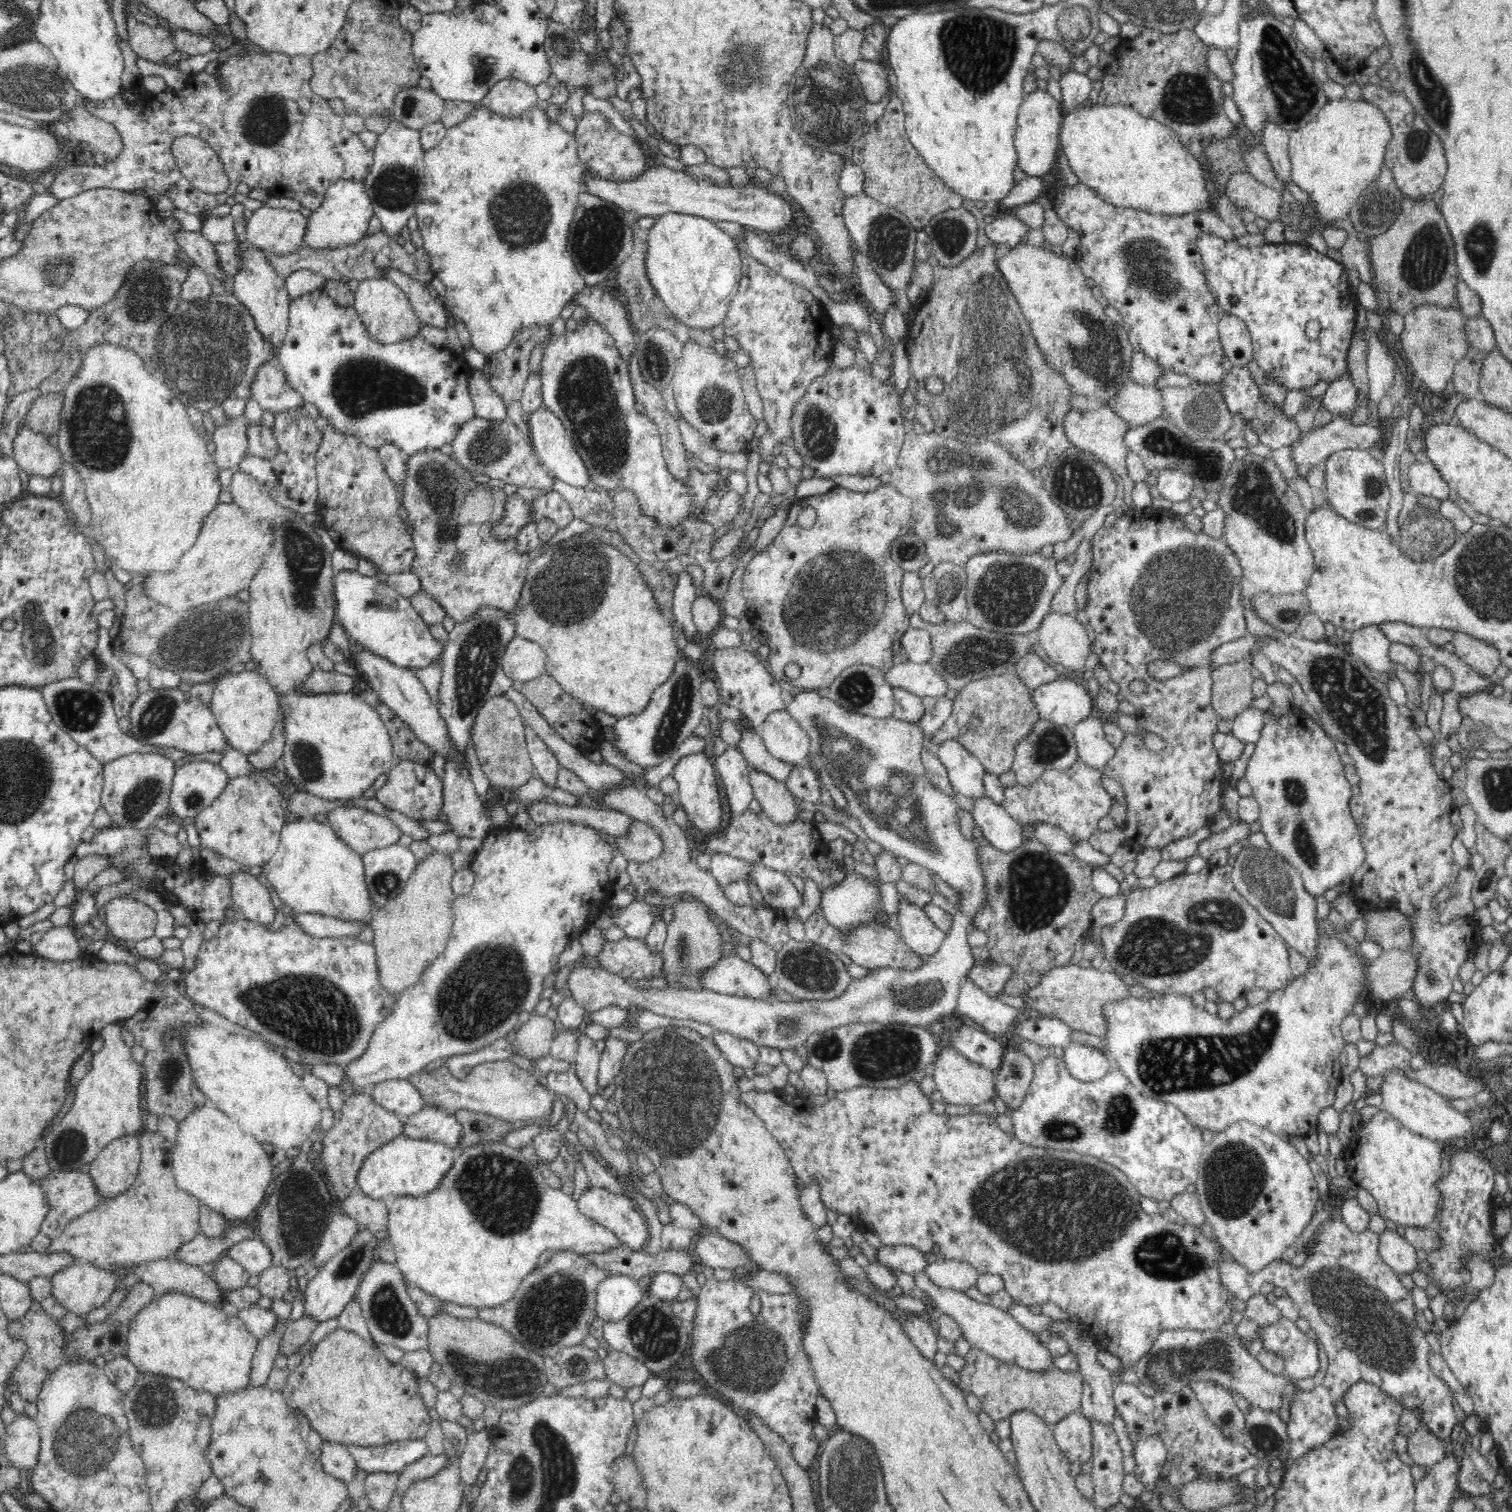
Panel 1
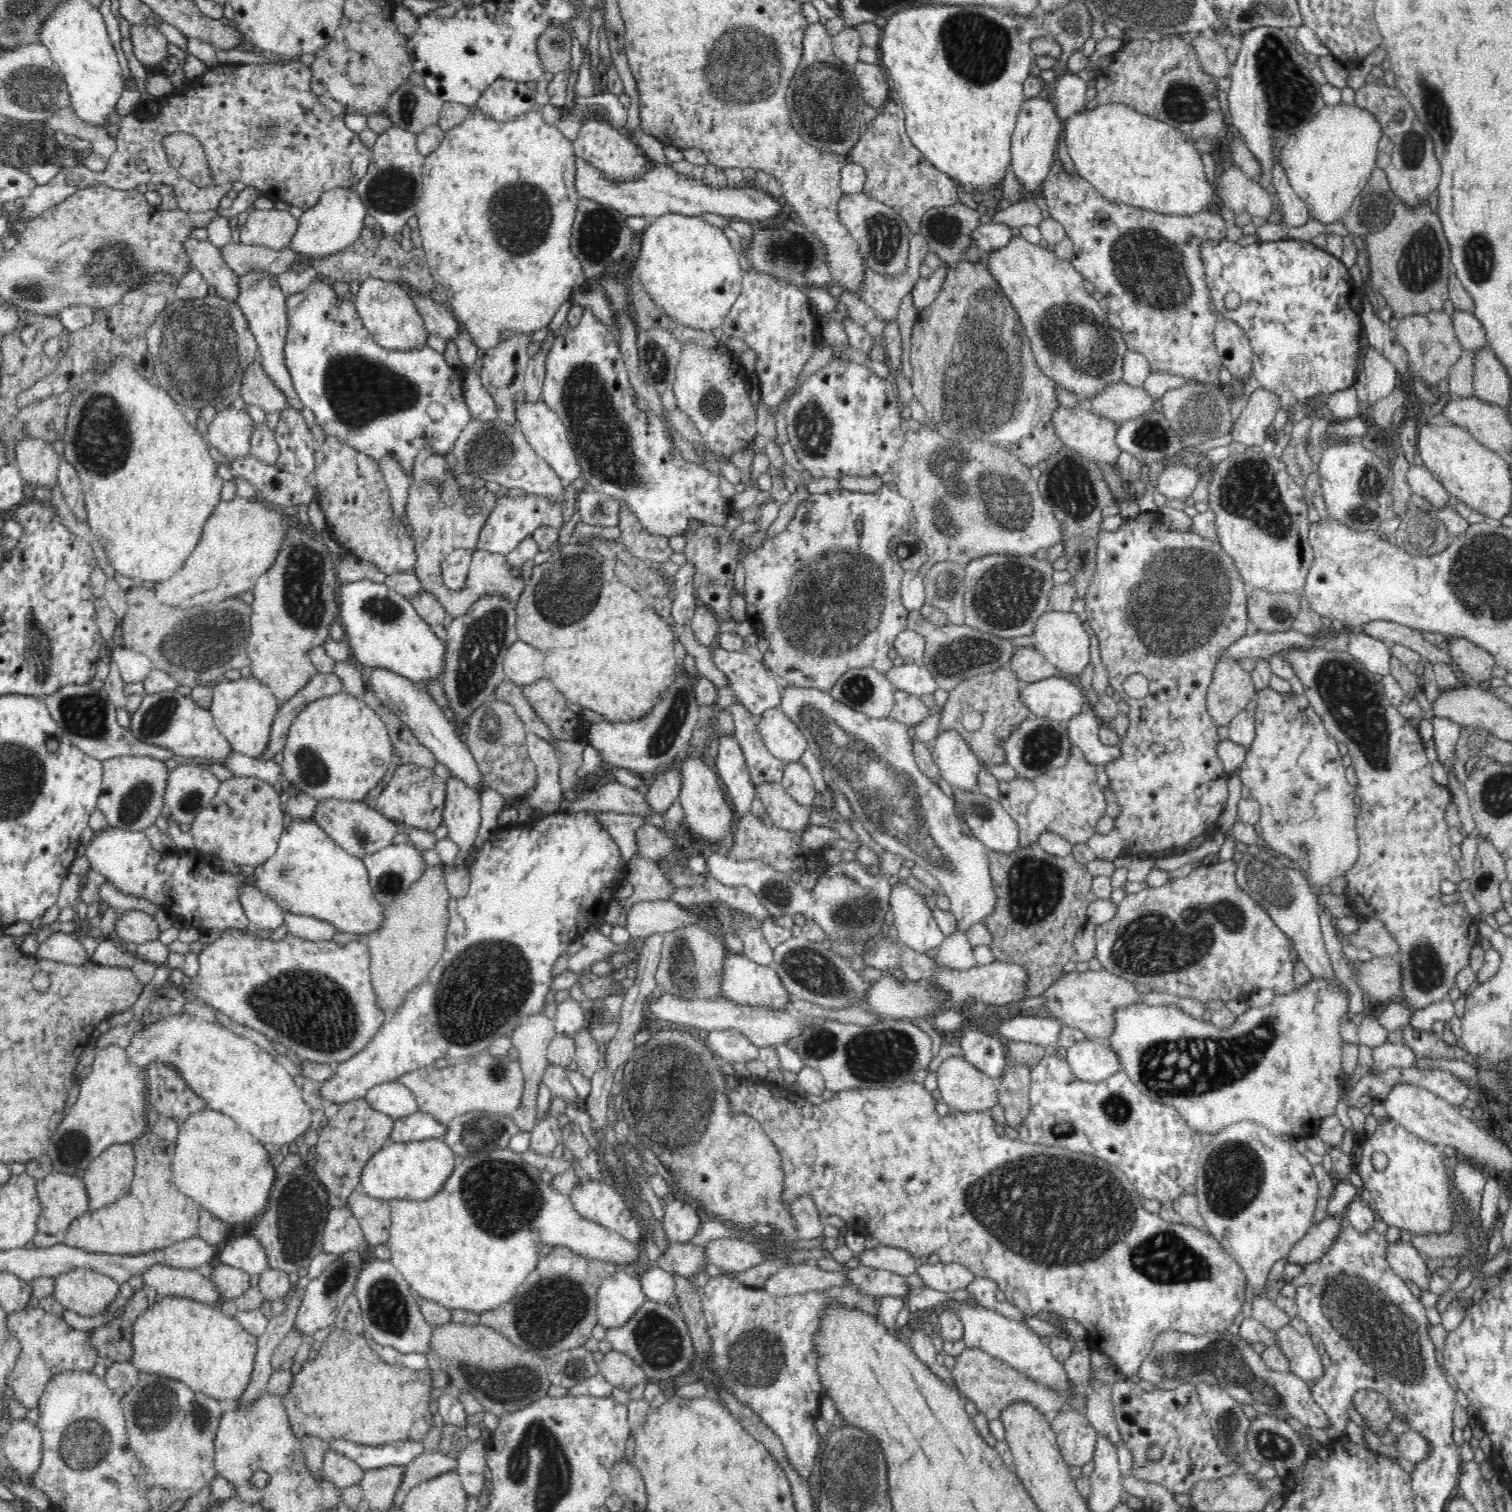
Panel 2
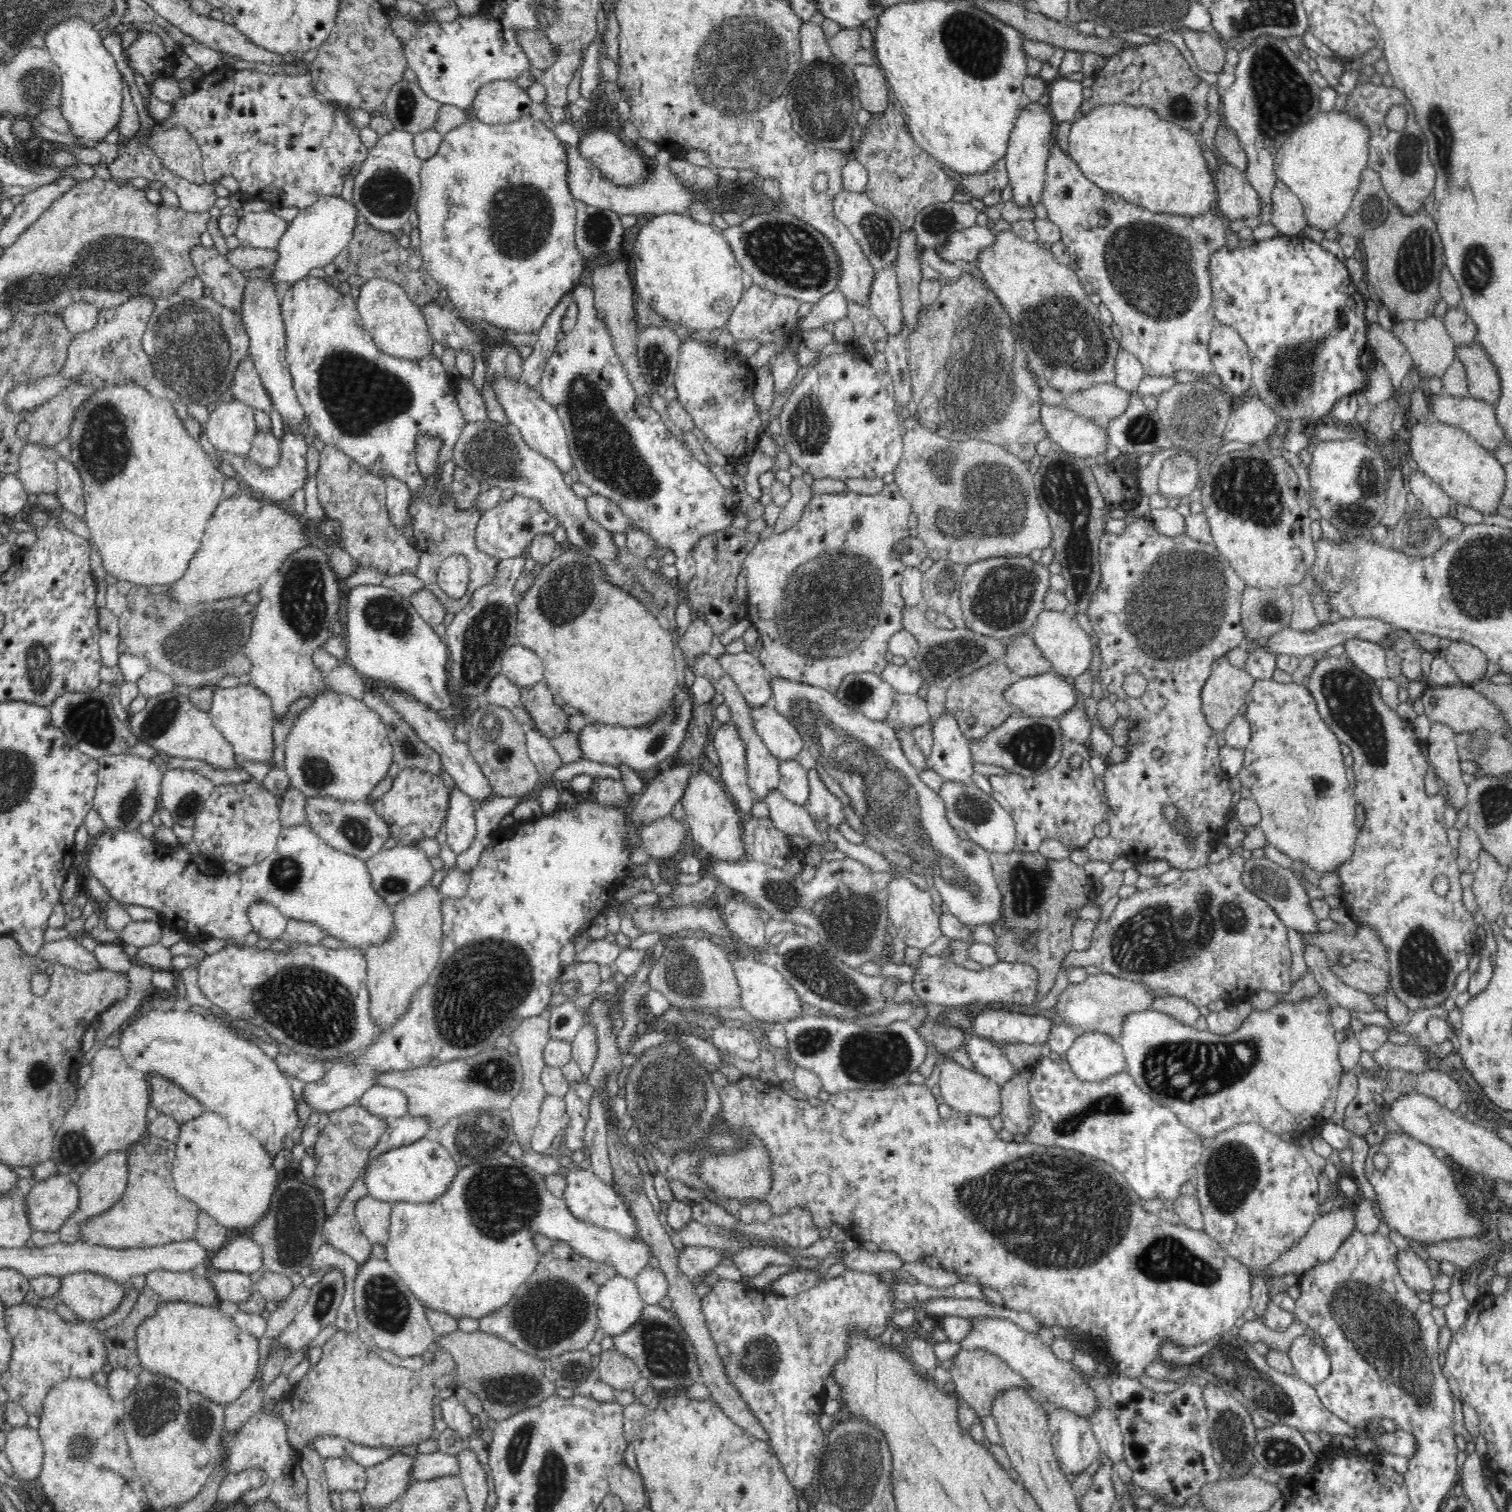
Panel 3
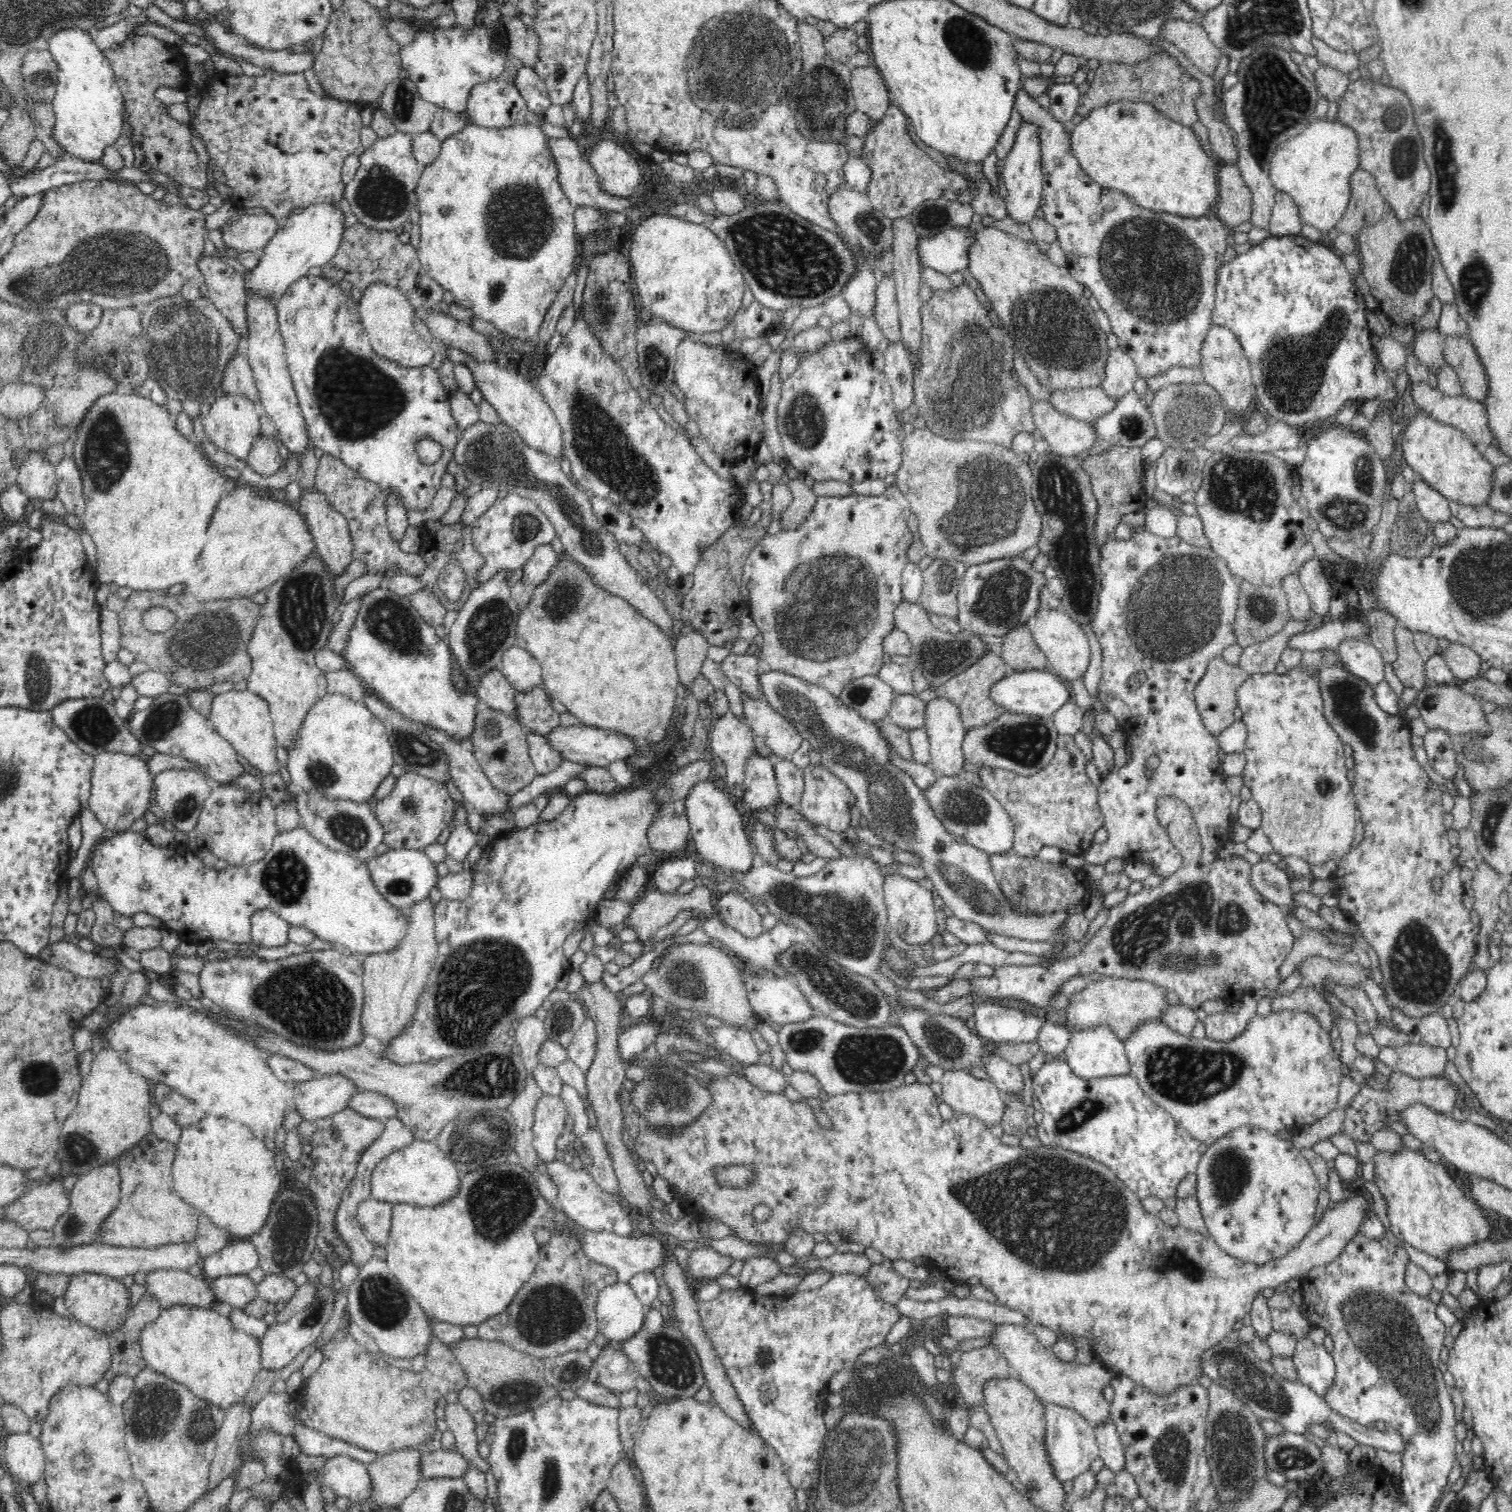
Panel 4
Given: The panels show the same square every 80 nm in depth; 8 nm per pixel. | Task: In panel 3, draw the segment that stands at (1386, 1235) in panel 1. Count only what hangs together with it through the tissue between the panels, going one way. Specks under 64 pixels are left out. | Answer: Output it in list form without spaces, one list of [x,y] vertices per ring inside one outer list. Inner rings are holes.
[[[1400,1250],[1396,1269],[1406,1284],[1415,1292],[1431,1292],[1433,1289],[1433,1276],[1426,1262],[1419,1258],[1413,1250]]]

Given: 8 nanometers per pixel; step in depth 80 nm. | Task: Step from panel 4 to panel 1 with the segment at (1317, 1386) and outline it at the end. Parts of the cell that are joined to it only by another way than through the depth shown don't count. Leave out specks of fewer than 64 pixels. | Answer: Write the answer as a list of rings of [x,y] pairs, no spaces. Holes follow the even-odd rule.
[[[1282,1317],[1280,1322],[1275,1322],[1270,1326],[1259,1326],[1259,1339],[1263,1348],[1270,1352],[1275,1352],[1285,1361],[1284,1374],[1290,1378],[1299,1380],[1308,1385],[1320,1368],[1320,1358],[1318,1357],[1318,1341],[1311,1340],[1307,1333],[1302,1332],[1292,1320]]]

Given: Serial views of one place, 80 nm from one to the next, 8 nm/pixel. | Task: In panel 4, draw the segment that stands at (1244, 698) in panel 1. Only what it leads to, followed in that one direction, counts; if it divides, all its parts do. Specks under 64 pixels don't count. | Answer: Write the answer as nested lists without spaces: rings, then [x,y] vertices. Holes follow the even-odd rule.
[[[1221,656],[1215,657],[1210,662],[1207,672],[1194,688],[1194,699],[1197,710],[1202,717],[1202,722],[1206,729],[1213,735],[1219,735],[1226,730],[1235,720],[1234,710],[1239,708],[1237,693],[1242,683],[1247,682],[1251,678],[1246,670],[1239,666],[1231,666],[1230,662],[1225,662]]]

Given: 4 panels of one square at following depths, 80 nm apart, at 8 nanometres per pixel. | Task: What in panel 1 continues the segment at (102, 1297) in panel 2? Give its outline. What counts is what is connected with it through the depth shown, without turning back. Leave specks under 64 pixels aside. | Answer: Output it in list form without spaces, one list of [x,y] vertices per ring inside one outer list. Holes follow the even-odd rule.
[[[76,1263],[51,1277],[51,1294],[68,1311],[77,1315],[92,1312],[108,1301],[117,1278],[90,1263]]]

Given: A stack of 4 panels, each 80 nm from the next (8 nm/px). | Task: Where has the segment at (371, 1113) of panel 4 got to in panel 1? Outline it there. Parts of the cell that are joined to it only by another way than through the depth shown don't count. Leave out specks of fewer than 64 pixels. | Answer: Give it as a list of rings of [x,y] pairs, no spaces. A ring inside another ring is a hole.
[[[392,1079],[378,1083],[372,1099],[400,1118],[410,1117],[424,1109],[424,1099],[418,1088],[408,1079]]]

